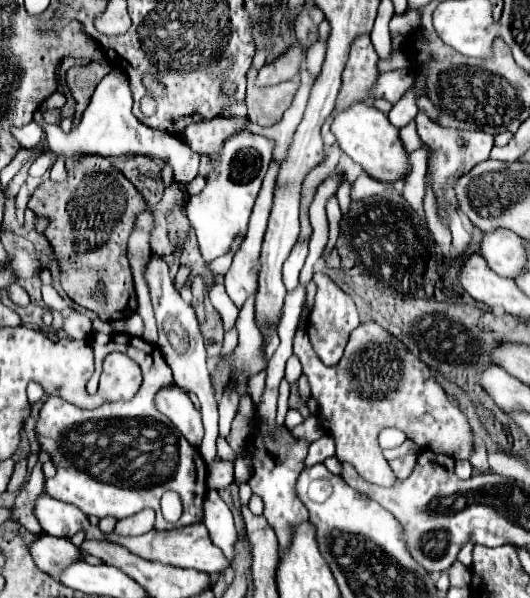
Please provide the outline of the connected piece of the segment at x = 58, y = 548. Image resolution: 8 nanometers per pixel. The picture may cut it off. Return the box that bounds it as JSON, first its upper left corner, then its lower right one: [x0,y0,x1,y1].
[30,535,80,577]

